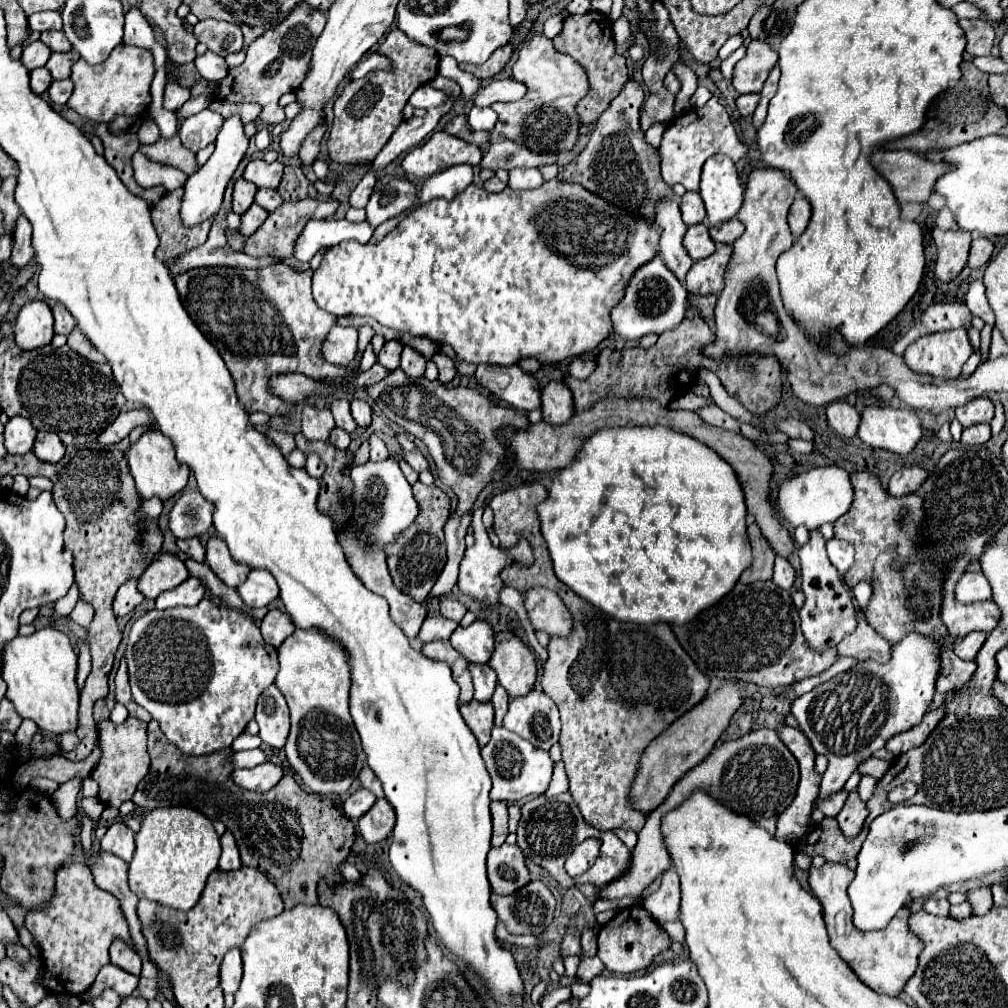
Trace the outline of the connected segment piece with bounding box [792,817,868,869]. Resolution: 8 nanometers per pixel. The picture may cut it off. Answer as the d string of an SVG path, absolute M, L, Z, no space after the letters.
M826 817L820 825L814 827L814 831L804 837L804 841L792 841L792 847L796 851L804 851L810 857L822 855L826 861L844 863L850 869L856 869L856 855L860 853L860 847L864 843L868 825L858 833L858 837L850 839L844 837L844 833L838 827L838 821L834 817Z

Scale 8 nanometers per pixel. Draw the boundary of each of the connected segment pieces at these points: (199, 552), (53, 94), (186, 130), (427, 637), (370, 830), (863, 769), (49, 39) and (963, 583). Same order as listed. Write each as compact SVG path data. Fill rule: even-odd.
M178 539L176 541L176 545L178 545L178 549L182 551L182 553L186 553L190 559L194 559L194 561L204 561L204 553L206 553L206 549L204 549L204 545L200 543L200 539Z
M64 79L64 81L52 81L52 85L48 87L48 95L54 103L58 105L64 105L70 95L72 95L72 89L74 89L74 83L70 79Z
M204 109L204 111L184 119L180 133L178 133L182 139L182 145L194 153L204 149L206 145L216 141L216 133L220 131L222 123L224 123L222 115L216 111L210 111L210 109Z
M428 615L418 637L420 637L422 643L430 643L430 641L436 641L436 639L448 641L456 627L458 627L458 623L452 621L452 619L446 619L442 615Z
M378 799L374 807L358 821L360 835L366 843L378 843L384 841L392 829L394 829L394 807L386 799Z
M870 757L870 759L866 759L864 763L860 763L856 771L858 771L860 775L870 775L870 777L882 779L882 777L884 777L884 773L888 771L888 767L890 767L890 763L888 763L888 761L882 761L882 759Z
M44 31L42 37L40 37L42 43L46 43L52 51L60 51L60 53L66 53L72 49L70 41L66 39L66 35L62 31Z
M966 571L956 585L956 599L962 603L984 601L990 597L992 597L992 587L984 577L984 573L980 571Z

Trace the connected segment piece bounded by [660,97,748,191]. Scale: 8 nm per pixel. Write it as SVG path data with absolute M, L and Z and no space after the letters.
M712 97L704 107L696 109L690 107L682 115L674 117L672 123L664 131L664 139L660 145L662 155L662 179L672 187L674 183L682 183L688 191L698 191L700 185L700 171L708 157L716 153L728 155L734 163L746 155L748 147L742 143L734 131L734 125L720 103L718 97Z

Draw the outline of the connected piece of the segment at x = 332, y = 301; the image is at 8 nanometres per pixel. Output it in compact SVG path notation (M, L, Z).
M546 181L538 189L532 191L514 191L506 187L502 193L490 193L476 185L468 185L462 193L454 199L432 199L428 203L418 205L406 219L402 219L396 229L392 229L380 243L358 243L358 241L344 241L334 245L326 251L324 261L318 271L314 271L312 285L314 285L314 301L328 313L342 317L342 315L370 315L378 323L404 323L404 331L418 337L428 337L436 343L448 343L454 347L456 355L468 363L496 363L496 365L514 365L522 357L536 357L540 363L558 363L562 359L586 353L596 349L596 345L612 333L610 323L610 307L620 301L624 295L624 285L628 285L628 277L650 261L656 255L660 239L660 229L652 223L642 221L640 217L632 217L622 209L604 203L604 199L594 197L580 185L570 185L566 181Z

